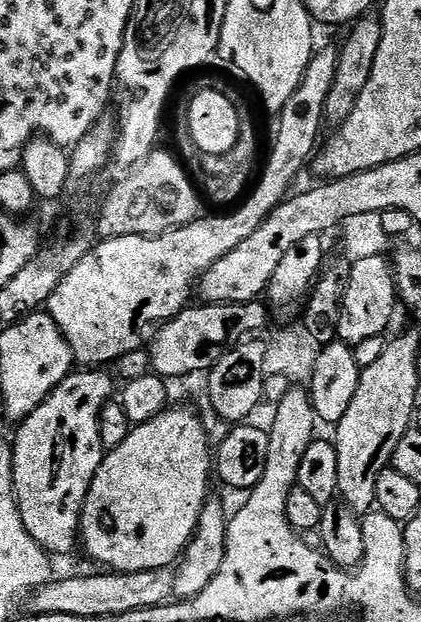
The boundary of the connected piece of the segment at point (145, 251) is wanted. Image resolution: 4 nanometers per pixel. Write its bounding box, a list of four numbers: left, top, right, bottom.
[45,50,338,369]

